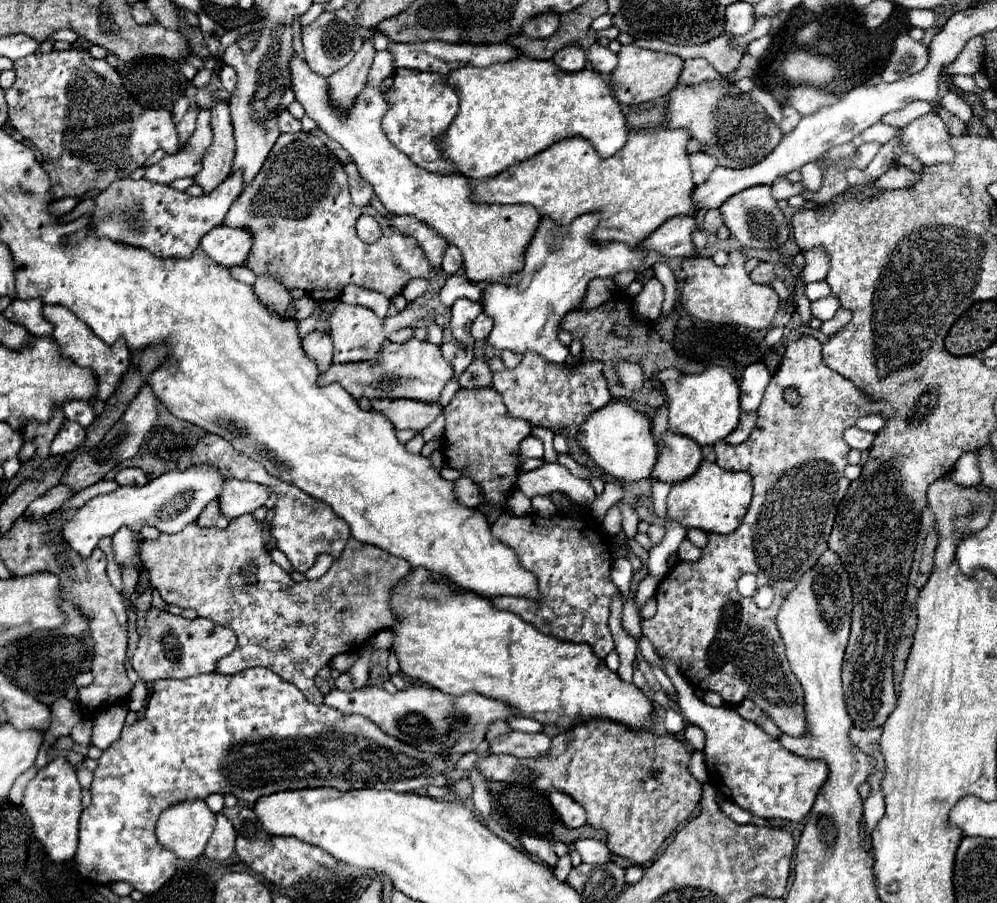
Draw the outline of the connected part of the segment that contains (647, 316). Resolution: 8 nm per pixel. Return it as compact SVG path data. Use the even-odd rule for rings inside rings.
M653 278L643 286L643 290L633 300L637 320L655 322L661 316L661 304L663 304L663 284L657 278Z

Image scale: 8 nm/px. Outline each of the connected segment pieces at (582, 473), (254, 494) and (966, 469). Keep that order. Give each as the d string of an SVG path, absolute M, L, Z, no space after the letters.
M561 454L559 456L559 464L563 464L577 478L585 478L585 480L593 478L593 470L589 466L585 466L585 464L577 464L569 454Z
M225 480L219 492L219 508L221 514L229 520L239 518L243 514L251 514L263 506L269 496L269 488L255 484L255 482L241 482L241 480Z
M969 452L965 456L961 456L961 460L957 460L957 464L951 470L951 478L955 484L969 488L969 486L977 486L981 482L981 470L977 464L977 452Z

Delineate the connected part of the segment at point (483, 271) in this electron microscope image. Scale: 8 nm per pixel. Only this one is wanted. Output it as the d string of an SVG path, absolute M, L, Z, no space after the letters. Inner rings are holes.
M297 54L291 64L291 80L295 98L305 108L305 114L313 118L319 128L339 142L359 168L359 174L373 184L375 194L381 198L391 214L407 214L419 222L431 226L449 244L455 244L463 254L465 276L471 282L501 282L507 284L515 272L523 270L525 252L539 228L539 212L531 206L499 206L499 204L475 204L471 200L473 184L461 174L433 174L419 168L395 148L383 128L381 118L385 116L385 92L379 88L365 86L357 104L347 112L339 114L327 94L327 78L317 76L305 60Z

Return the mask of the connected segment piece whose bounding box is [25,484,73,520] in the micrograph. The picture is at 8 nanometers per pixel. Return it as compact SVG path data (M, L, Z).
M57 484L53 490L49 488L43 496L39 496L37 500L33 500L29 506L27 506L27 510L25 510L25 514L27 514L27 518L31 520L39 520L39 518L43 518L45 514L49 514L49 512L55 512L65 500L69 500L73 494L71 494L71 490L69 488L65 488L63 484Z

